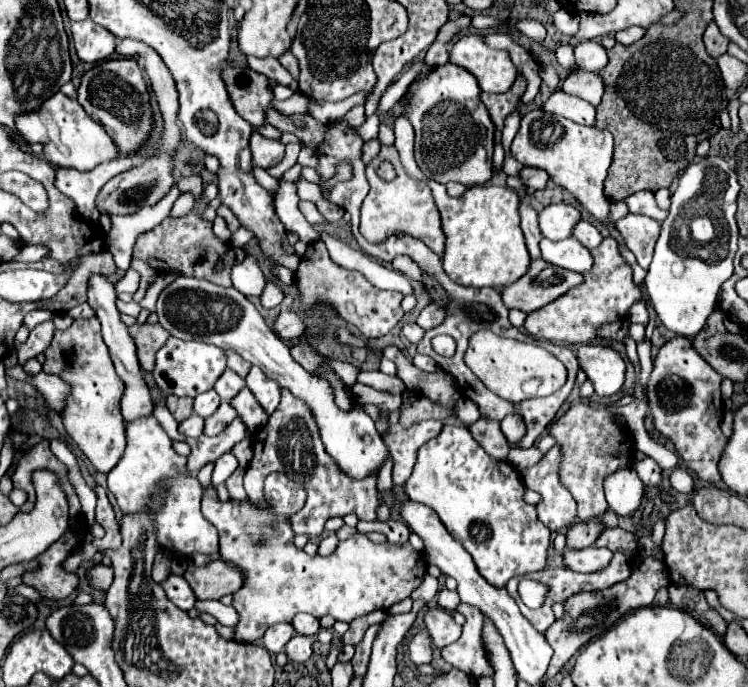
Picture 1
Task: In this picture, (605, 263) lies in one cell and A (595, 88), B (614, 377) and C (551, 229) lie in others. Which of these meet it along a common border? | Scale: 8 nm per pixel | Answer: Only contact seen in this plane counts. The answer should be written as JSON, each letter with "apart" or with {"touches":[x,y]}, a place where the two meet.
{"A":"apart","B":{"touches":[587,343]},"C":"apart"}

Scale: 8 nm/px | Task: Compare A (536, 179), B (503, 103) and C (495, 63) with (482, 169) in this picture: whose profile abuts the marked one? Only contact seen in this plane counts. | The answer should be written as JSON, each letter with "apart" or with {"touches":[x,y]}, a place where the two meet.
{"A":"apart","B":{"touches":[488,111]},"C":{"touches":[469,72]}}

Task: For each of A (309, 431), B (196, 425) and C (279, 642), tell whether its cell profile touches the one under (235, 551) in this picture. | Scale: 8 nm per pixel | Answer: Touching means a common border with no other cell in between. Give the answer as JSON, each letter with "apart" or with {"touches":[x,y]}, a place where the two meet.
{"A":{"touches":[292,479]},"B":"apart","C":{"touches":[275,624]}}

